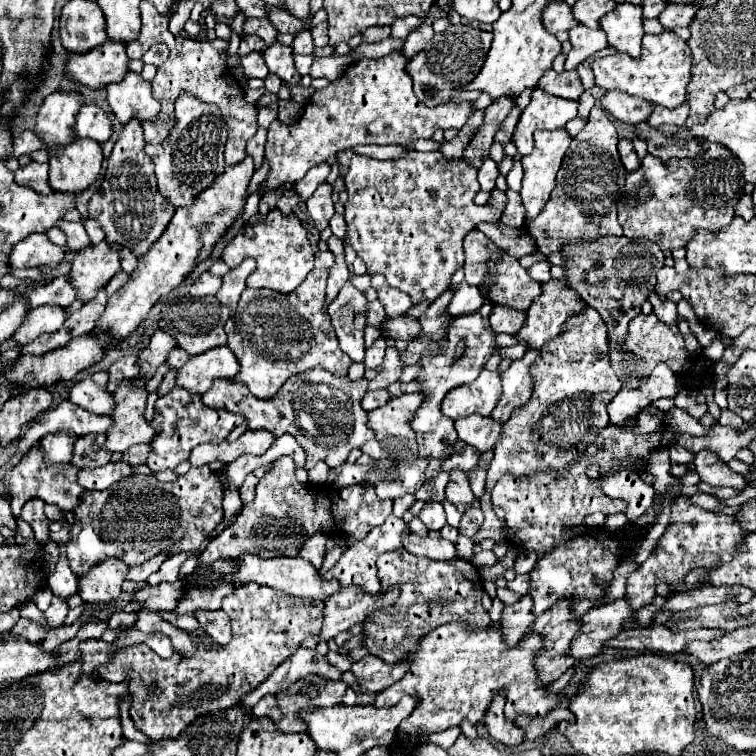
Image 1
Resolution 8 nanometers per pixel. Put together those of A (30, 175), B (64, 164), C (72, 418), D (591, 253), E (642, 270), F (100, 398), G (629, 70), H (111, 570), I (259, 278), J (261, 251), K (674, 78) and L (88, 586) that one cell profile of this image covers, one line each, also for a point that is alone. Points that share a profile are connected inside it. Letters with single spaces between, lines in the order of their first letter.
A
B
C
D E
F
G K
H L
I J

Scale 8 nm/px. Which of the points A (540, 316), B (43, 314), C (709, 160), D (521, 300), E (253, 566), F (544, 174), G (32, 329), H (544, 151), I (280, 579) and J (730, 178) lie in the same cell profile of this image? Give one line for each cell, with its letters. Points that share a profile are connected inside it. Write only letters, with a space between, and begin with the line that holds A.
A
B G
C J
D
E I
F H

